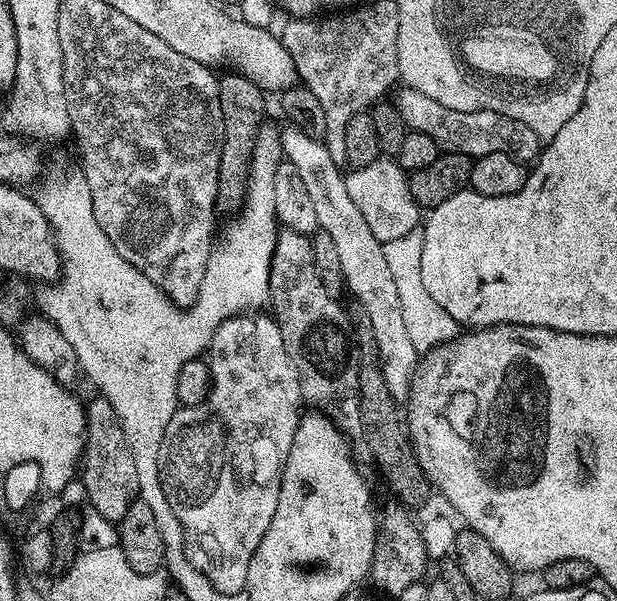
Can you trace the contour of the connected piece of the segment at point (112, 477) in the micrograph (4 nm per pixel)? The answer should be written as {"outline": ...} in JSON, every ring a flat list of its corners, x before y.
{"outline":[[97,398,86,408,86,421,88,431,86,433,86,450,84,453,84,463,80,468,80,484,86,487,86,496,89,507,94,508,102,515,103,521,121,522,128,510,133,506,134,501,139,499,140,474,136,470,136,458,132,458,132,446,128,446,128,438,122,429,120,418,116,410,112,408,105,398]]}

